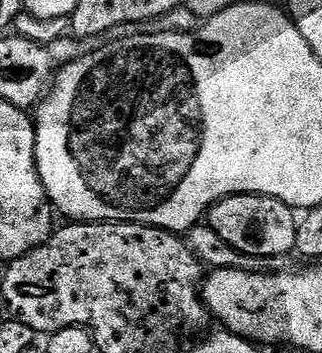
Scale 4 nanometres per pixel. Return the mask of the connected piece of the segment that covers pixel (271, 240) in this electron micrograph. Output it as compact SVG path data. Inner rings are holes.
M229 195L207 212L207 225L215 229L223 241L239 249L241 255L255 255L270 261L296 248L298 222L299 215L294 208L270 195Z

